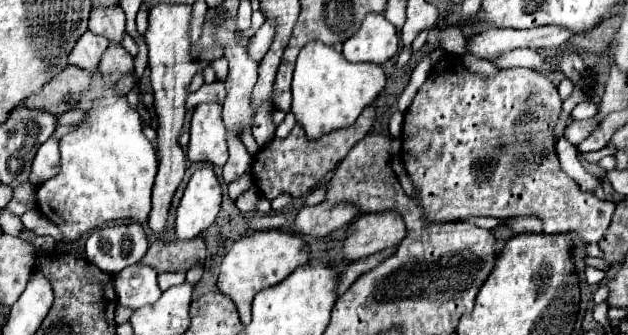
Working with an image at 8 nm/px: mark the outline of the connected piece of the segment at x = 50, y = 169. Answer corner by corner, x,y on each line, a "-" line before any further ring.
47,139
39,147
39,151
31,163
29,181
33,185
39,185
45,179
51,179
53,175
57,175
57,171
59,171
59,145
57,145
57,139

